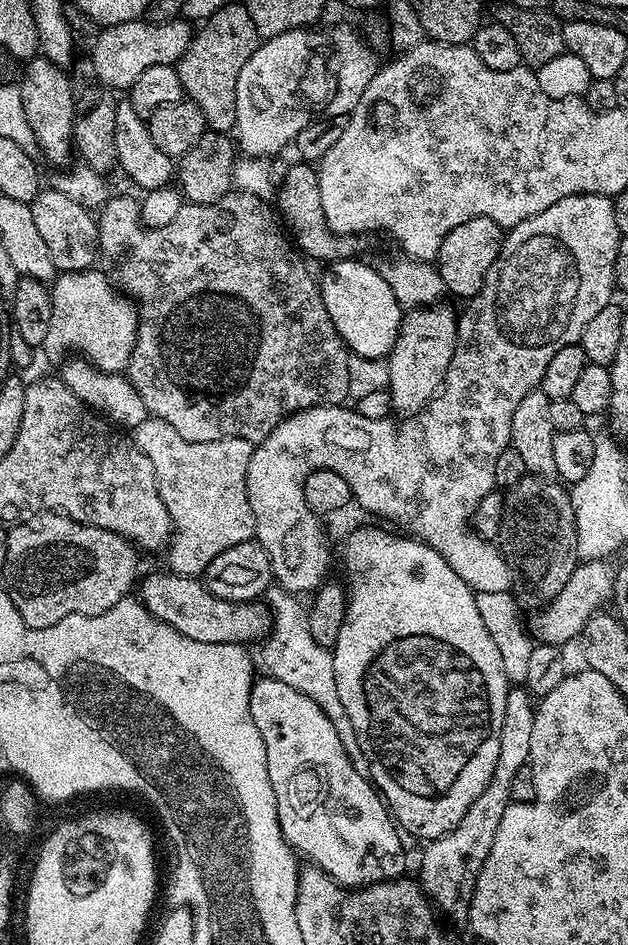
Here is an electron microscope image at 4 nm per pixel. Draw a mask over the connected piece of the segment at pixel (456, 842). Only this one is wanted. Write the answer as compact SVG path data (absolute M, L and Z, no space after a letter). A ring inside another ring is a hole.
M523 686L509 687L502 718L502 738L498 738L498 762L494 762L494 774L490 782L486 782L486 790L478 794L470 810L466 810L466 818L462 818L462 822L458 822L458 826L454 826L450 834L442 834L423 845L418 883L424 889L425 896L441 913L464 914L468 911L476 889L476 879L486 862L486 854L490 854L490 846L494 846L494 834L498 834L502 814L506 814L508 805L513 803L510 786L513 784L514 774L529 763L530 738L534 735L535 717L536 708L528 689Z

